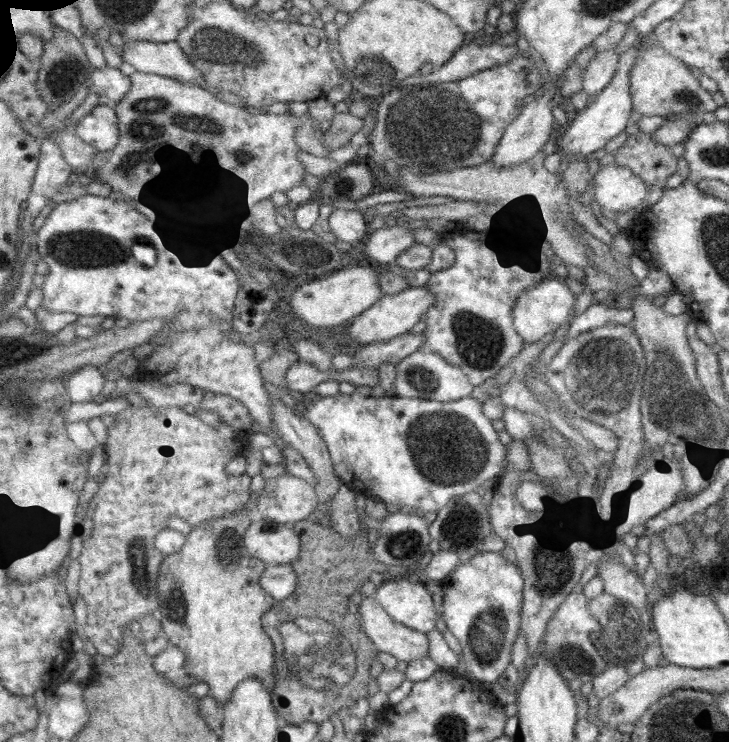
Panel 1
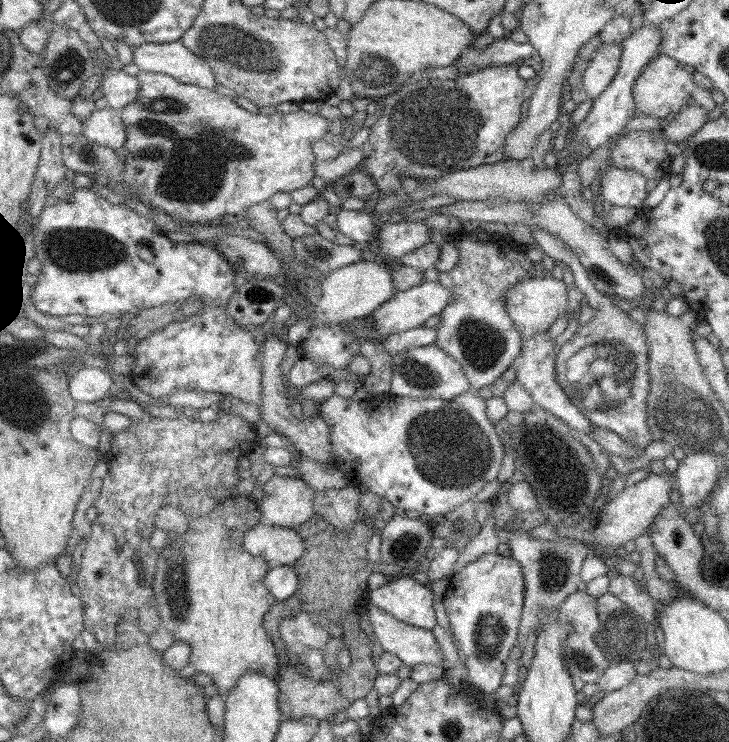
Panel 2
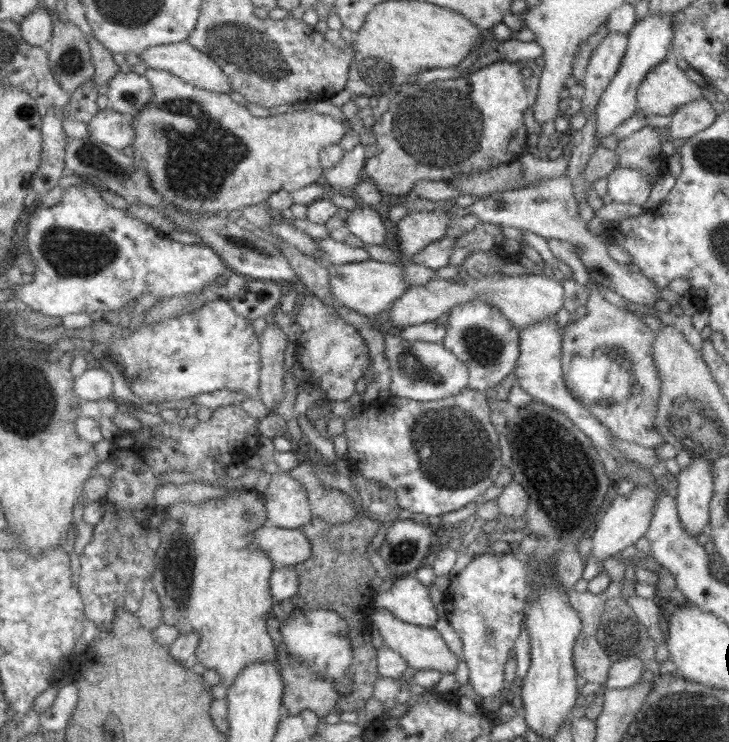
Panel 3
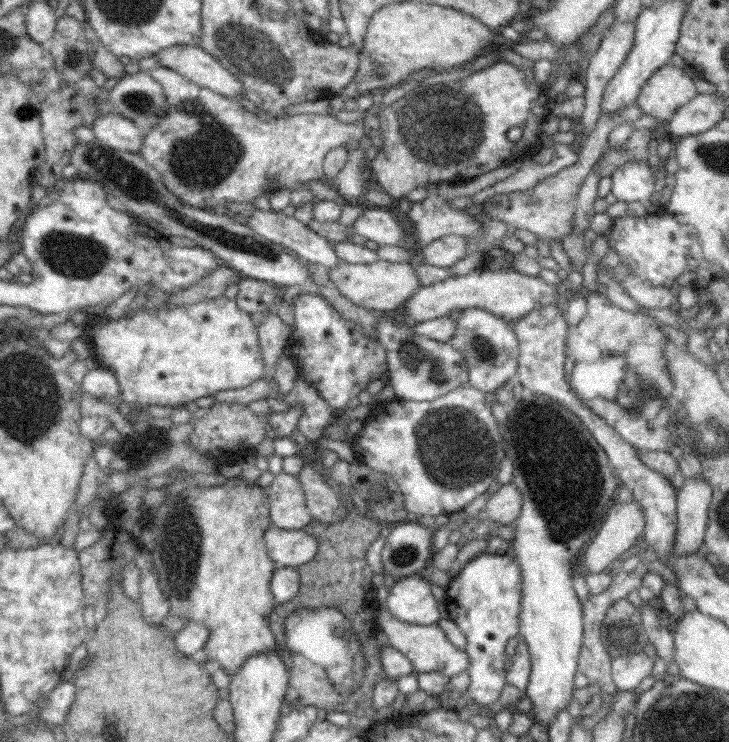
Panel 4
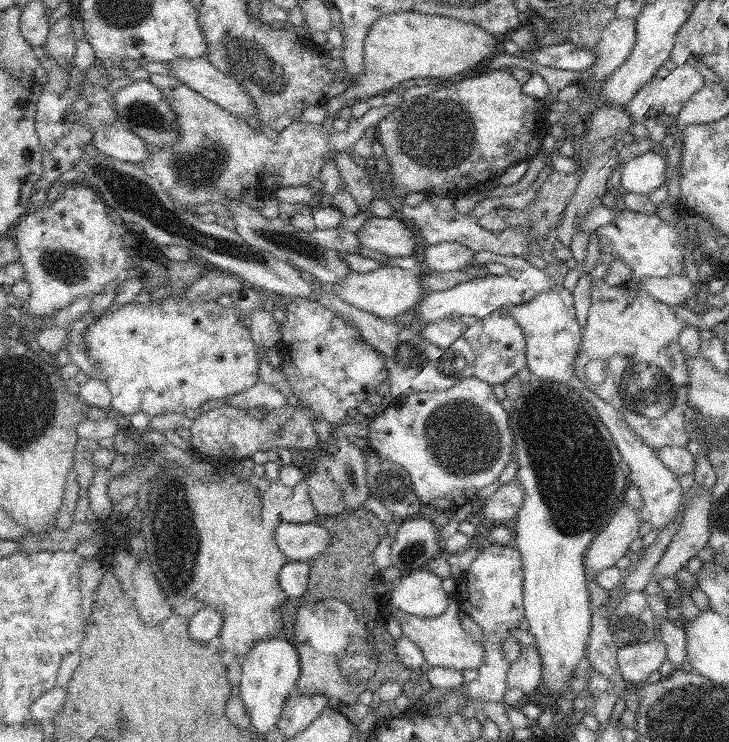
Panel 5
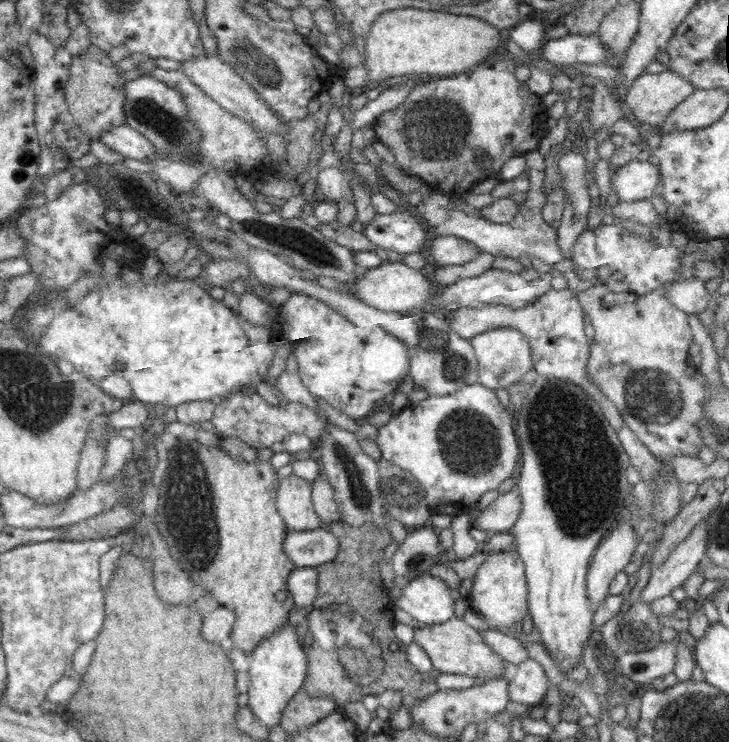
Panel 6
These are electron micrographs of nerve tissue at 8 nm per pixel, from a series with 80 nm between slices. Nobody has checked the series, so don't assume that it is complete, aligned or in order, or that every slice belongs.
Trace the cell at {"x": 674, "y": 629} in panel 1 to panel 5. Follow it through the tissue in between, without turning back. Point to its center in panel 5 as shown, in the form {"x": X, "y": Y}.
{"x": 715, "y": 649}

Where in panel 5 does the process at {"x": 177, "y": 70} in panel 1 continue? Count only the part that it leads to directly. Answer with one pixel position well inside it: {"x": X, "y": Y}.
{"x": 197, "y": 75}

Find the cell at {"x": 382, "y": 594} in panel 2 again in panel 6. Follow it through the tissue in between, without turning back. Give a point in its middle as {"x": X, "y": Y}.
{"x": 427, "y": 599}

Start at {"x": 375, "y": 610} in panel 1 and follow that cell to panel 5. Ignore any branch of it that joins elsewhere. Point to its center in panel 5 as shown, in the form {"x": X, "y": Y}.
{"x": 443, "y": 642}

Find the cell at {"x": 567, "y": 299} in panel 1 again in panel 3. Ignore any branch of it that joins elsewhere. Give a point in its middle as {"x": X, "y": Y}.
{"x": 526, "y": 299}

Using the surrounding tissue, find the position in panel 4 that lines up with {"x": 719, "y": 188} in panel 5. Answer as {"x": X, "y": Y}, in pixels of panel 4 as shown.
{"x": 712, "y": 196}

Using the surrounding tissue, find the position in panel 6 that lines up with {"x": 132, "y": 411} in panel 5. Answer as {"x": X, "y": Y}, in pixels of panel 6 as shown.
{"x": 150, "y": 401}

